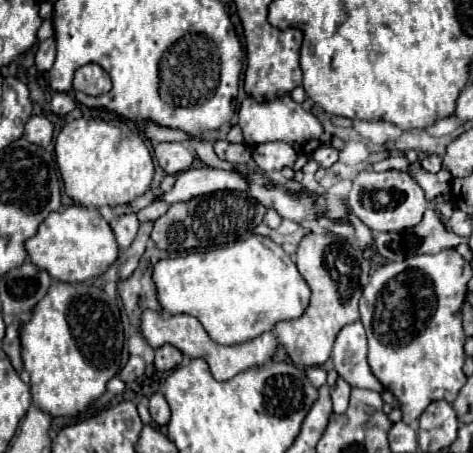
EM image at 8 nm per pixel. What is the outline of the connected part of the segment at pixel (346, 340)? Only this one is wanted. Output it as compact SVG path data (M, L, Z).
M361 322L349 324L339 332L331 358L339 376L351 386L383 392L381 382L367 364L367 336Z

